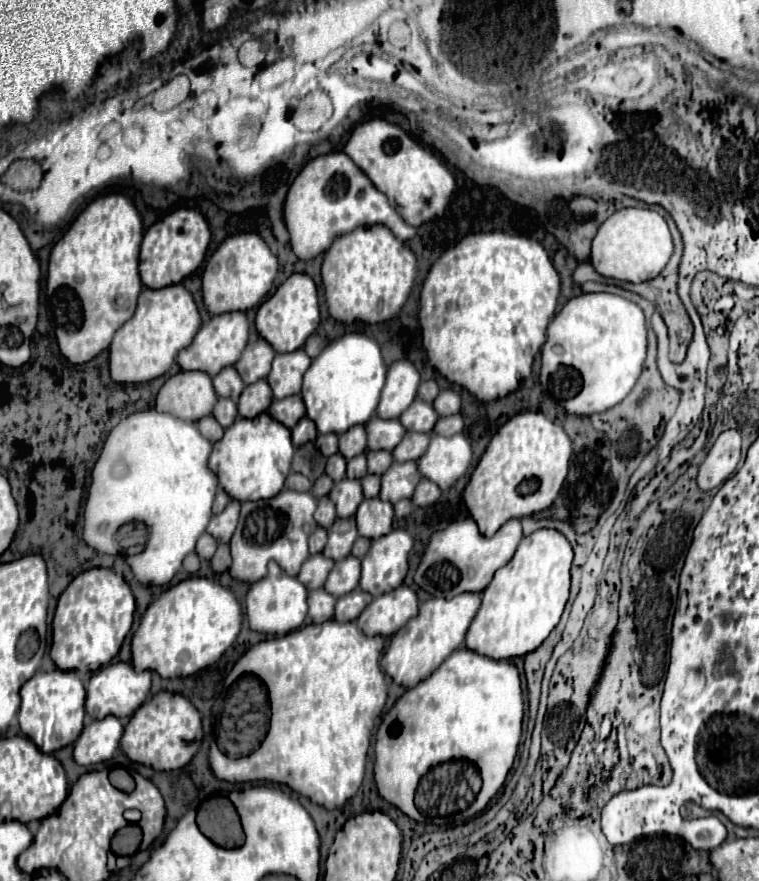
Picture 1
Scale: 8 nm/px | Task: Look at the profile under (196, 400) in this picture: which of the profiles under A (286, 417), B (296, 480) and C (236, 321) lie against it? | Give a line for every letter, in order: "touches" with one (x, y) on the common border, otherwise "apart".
A: apart
B: apart
C: touches (196, 370)

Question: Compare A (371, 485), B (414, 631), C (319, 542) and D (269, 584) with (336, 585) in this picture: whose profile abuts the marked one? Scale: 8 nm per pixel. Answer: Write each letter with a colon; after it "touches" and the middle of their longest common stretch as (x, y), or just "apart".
A: apart
B: apart
C: apart
D: apart

